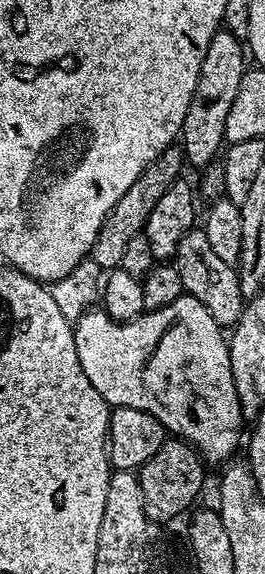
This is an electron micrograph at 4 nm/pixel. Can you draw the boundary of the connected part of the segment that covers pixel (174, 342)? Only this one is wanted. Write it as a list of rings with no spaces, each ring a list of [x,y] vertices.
[[[183,295],[162,309],[151,309],[133,321],[112,321],[103,311],[88,311],[75,322],[73,338],[83,375],[110,406],[131,406],[159,419],[170,434],[189,442],[206,462],[225,463],[237,449],[241,437],[241,400],[231,375],[229,343],[222,326],[211,319],[199,299]]]

